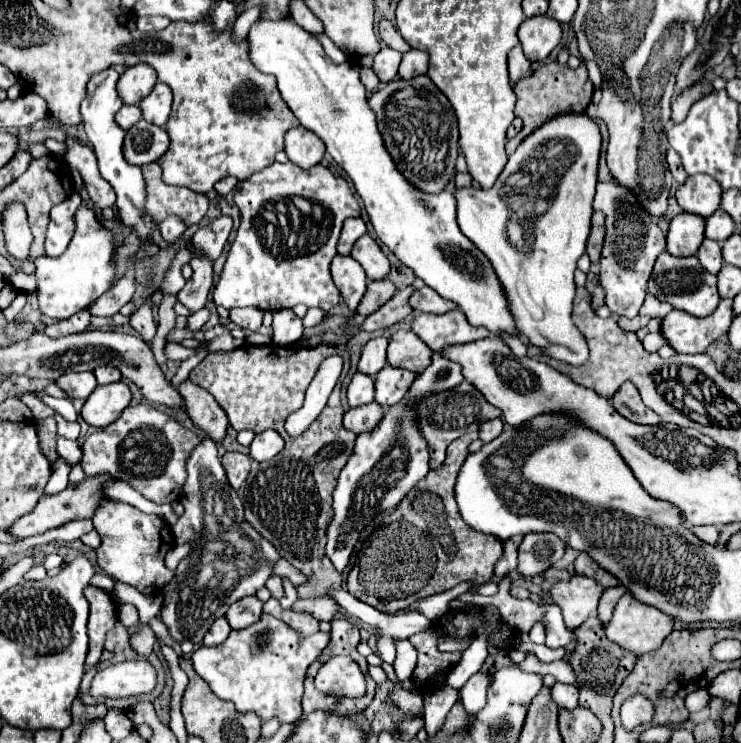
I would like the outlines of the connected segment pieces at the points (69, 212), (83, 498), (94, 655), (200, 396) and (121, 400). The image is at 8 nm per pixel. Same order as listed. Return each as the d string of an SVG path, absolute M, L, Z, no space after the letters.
M71 195L71 201L63 201L51 211L51 221L49 221L45 239L46 255L57 257L67 249L73 237L73 229L75 229L73 219L79 205L81 205L81 195Z
M97 475L97 477L87 477L85 481L81 481L75 489L67 487L63 489L61 493L53 495L53 497L41 497L39 503L35 505L35 509L23 517L19 517L9 529L7 533L13 535L15 539L21 539L21 537L29 537L29 535L39 535L47 529L53 529L53 527L59 527L67 521L75 521L75 519L91 519L95 509L99 507L101 499L103 499L103 493L101 493L101 483L111 479L109 475Z
M85 587L85 599L89 601L89 653L87 653L87 665L97 665L103 653L103 641L105 633L115 627L117 623L117 605L113 603L113 597L99 589L99 587Z
M185 379L179 385L179 393L185 399L185 409L187 415L191 417L191 421L203 429L207 433L207 437L211 437L215 443L219 443L225 437L229 419L225 415L225 411L221 409L221 405L215 401L215 397L205 391L203 387L191 383L189 379Z
M123 381L111 385L97 385L95 391L87 397L81 409L81 417L93 427L107 427L119 419L129 401L131 391Z

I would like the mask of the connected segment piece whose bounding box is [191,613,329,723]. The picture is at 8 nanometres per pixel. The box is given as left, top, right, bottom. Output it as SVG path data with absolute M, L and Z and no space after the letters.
M263 613L261 621L243 629L243 631L231 631L225 643L217 647L199 647L191 661L193 669L199 677L203 677L209 685L211 691L225 701L231 701L239 713L257 713L261 721L269 721L277 717L281 723L295 723L301 717L301 697L303 697L303 681L305 681L305 671L307 667L317 659L317 655L327 647L329 635L325 633L315 633L311 637L301 639L297 631L291 631L287 623L281 619Z

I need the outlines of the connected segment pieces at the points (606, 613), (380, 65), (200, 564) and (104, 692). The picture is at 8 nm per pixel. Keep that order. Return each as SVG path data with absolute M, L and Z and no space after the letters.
M617 585L617 587L609 587L609 589L603 591L603 595L601 595L601 599L599 599L599 619L601 619L603 625L609 623L611 613L613 613L617 601L621 599L621 595L623 595L625 591L627 591L627 589L621 587L621 585Z
M383 47L373 59L373 71L381 79L381 83L389 83L397 77L399 63L401 63L401 53L391 47Z
M205 439L201 445L195 447L193 455L189 457L187 463L187 481L183 487L183 507L185 513L179 517L179 521L171 527L175 543L191 543L193 549L191 553L179 563L175 577L169 581L167 591L165 591L165 601L163 601L163 623L169 627L169 633L173 635L175 641L193 641L195 647L203 645L203 637L209 631L211 623L219 617L225 617L227 609L231 607L231 603L239 601L241 597L247 595L255 595L265 581L271 575L271 567L273 563L279 559L277 549L263 539L243 517L243 503L239 499L239 495L233 491L231 485L227 485L227 477L223 471L223 465L217 457L217 447L211 439Z
M147 659L123 661L105 667L91 681L93 697L125 699L147 695L157 685L157 671Z

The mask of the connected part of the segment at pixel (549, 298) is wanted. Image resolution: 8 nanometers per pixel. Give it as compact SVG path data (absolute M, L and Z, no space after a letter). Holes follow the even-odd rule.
M557 115L517 147L489 191L473 187L455 191L459 229L491 261L495 273L499 275L499 283L503 283L503 291L511 305L511 315L515 315L515 327L519 327L519 333L527 337L529 345L539 347L543 355L569 365L583 365L589 359L587 341L571 319L571 307L576 293L574 272L577 259L585 253L591 227L591 203L597 185L599 151L599 127L589 115ZM513 231L521 231L521 239L513 239Z

